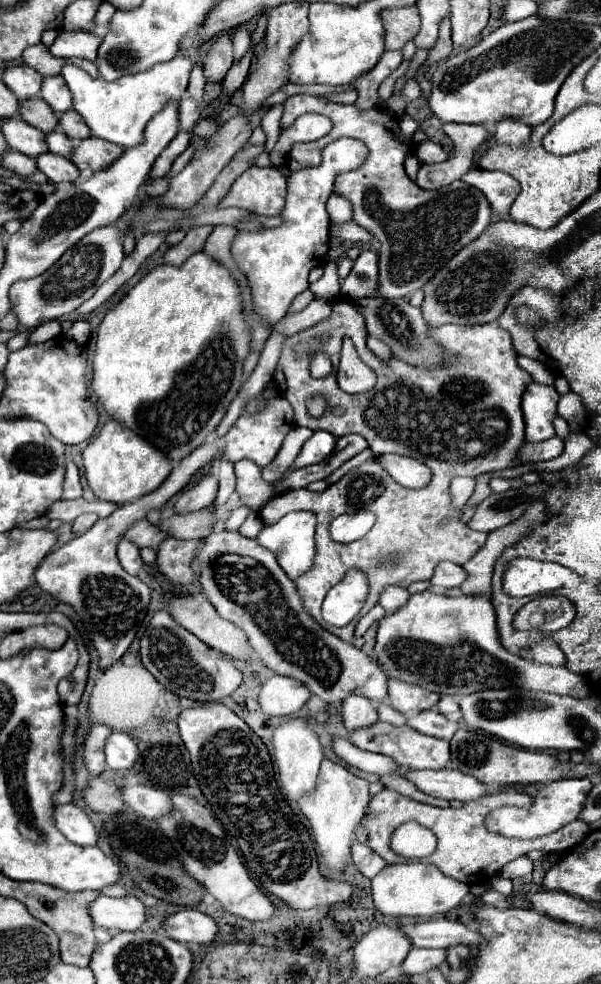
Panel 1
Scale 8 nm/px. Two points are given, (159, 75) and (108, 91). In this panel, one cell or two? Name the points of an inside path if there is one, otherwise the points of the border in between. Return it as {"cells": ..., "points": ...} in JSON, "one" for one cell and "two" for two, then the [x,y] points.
{"cells":"one","points":[[133,90]]}

